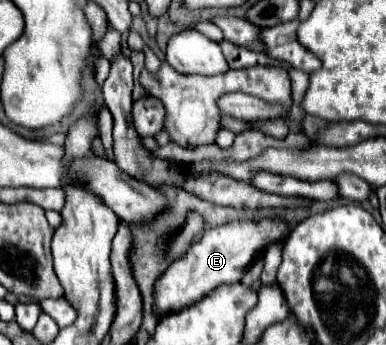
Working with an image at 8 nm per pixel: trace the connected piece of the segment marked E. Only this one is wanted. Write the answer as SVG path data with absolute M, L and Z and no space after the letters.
M234 221L228 225L220 225L208 229L200 241L196 241L184 257L174 261L156 281L154 281L154 315L162 317L164 313L180 311L188 305L206 297L208 291L216 289L216 285L230 285L242 279L244 271L252 263L254 255L264 251L270 243L282 241L288 235L288 227L282 221Z

